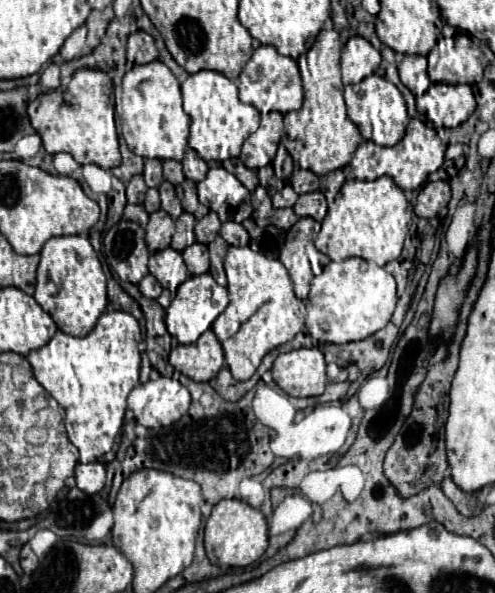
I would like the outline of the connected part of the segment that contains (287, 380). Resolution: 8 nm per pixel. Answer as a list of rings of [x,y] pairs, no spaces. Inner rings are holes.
[[[319,349],[281,353],[273,363],[273,381],[291,397],[321,395],[327,385],[325,359]]]

